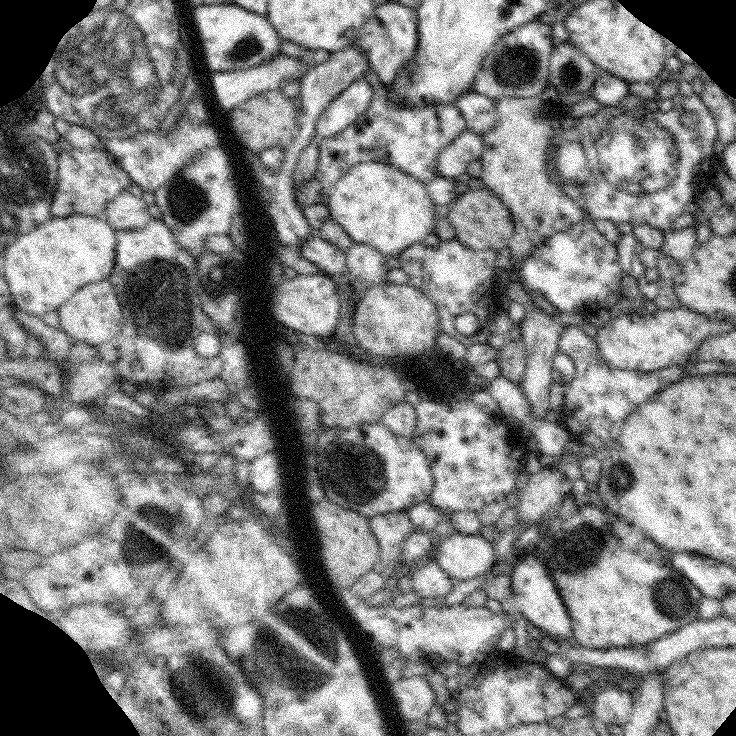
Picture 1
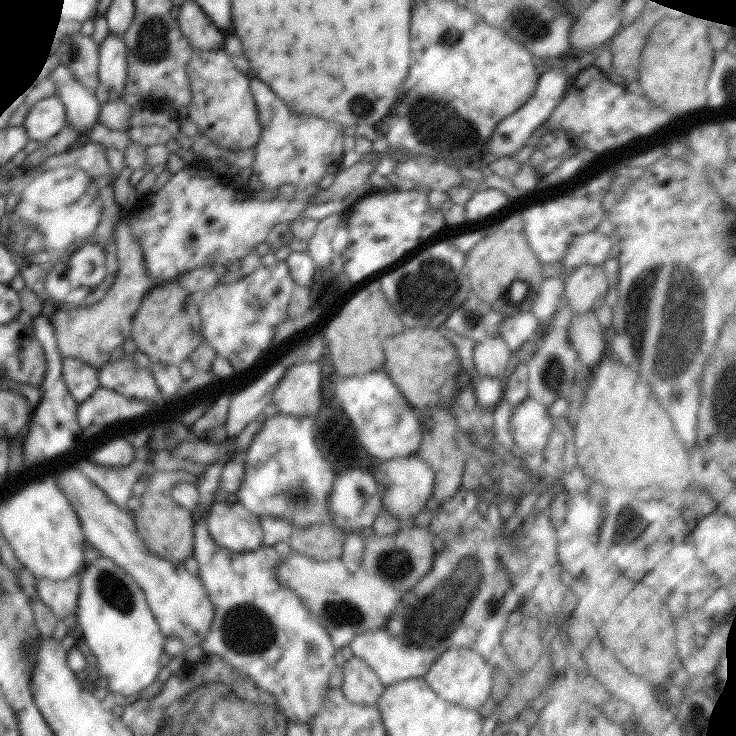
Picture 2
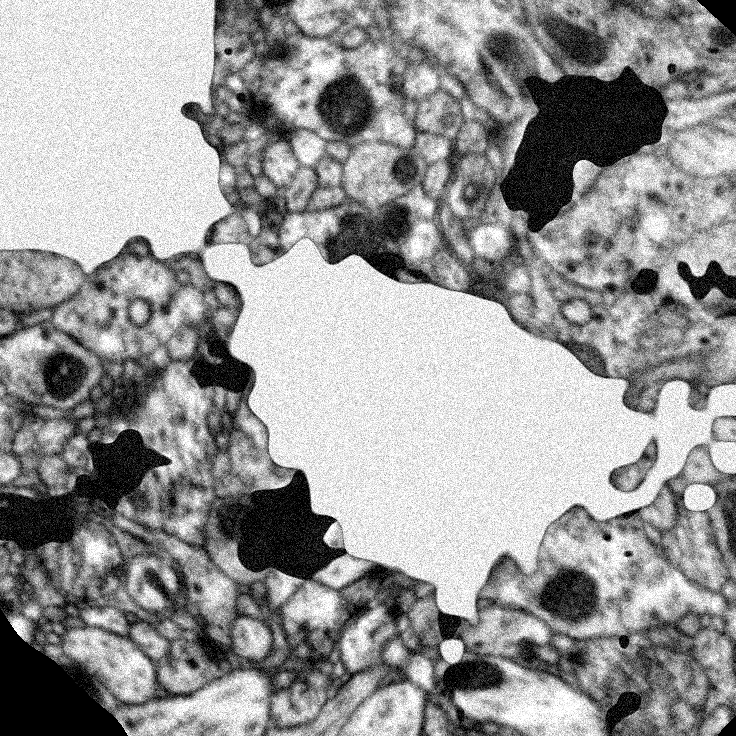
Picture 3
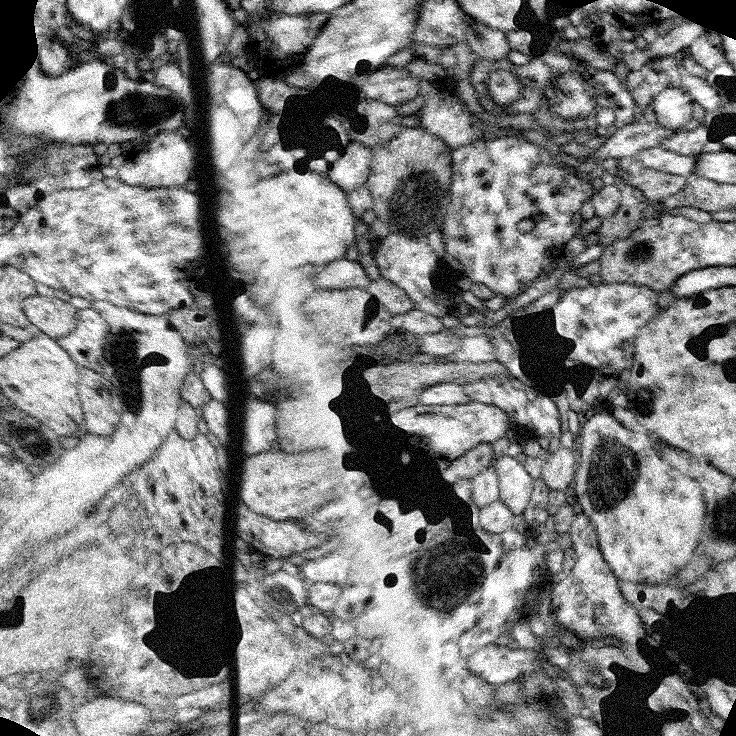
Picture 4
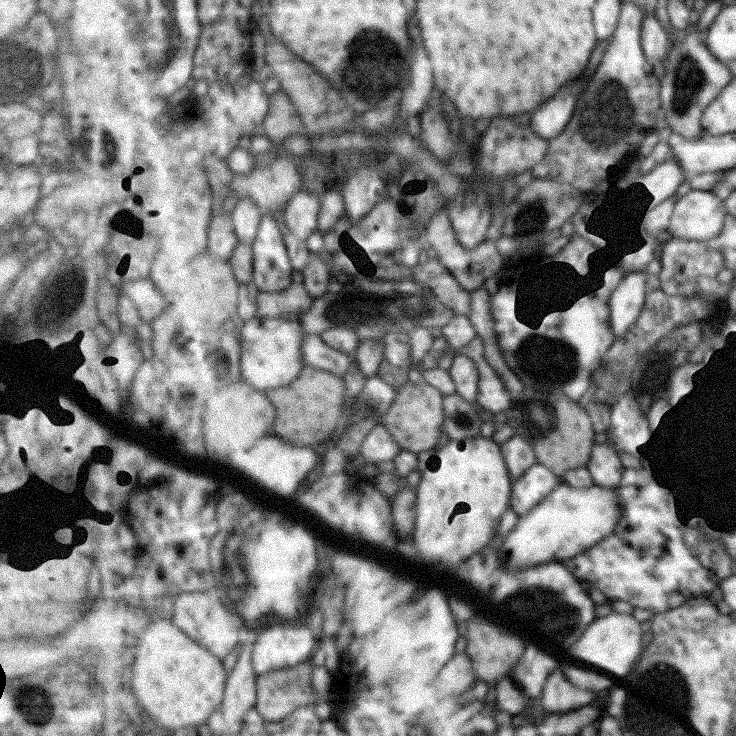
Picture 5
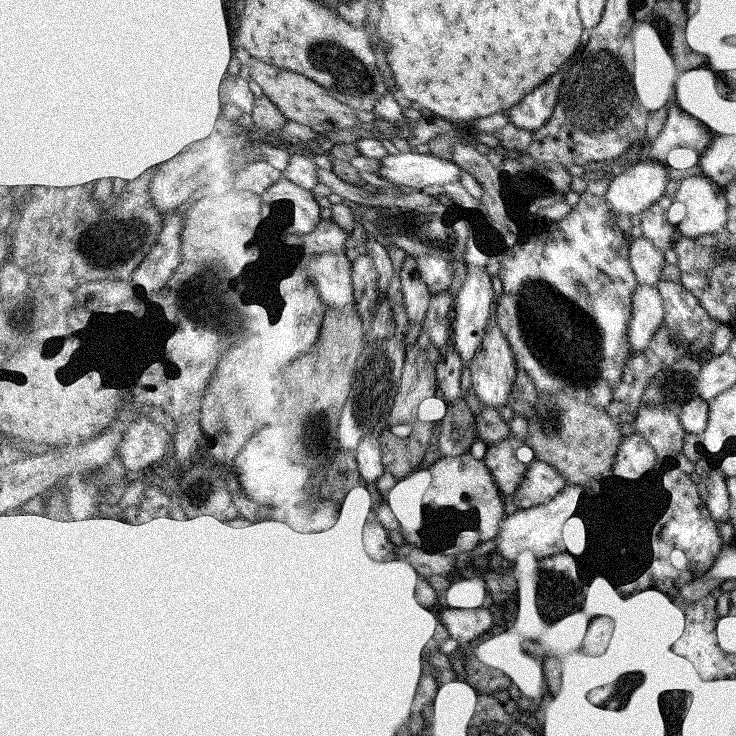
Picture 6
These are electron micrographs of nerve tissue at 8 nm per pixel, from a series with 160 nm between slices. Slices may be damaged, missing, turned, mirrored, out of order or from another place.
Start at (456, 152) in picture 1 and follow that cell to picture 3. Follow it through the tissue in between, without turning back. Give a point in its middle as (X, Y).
(282, 583)

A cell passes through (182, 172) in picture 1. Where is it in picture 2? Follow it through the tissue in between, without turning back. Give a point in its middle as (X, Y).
(339, 601)

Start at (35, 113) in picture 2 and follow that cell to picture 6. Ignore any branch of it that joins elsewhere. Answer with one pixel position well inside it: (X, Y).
(700, 208)

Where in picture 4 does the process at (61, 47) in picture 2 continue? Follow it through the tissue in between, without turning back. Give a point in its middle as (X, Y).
(690, 142)

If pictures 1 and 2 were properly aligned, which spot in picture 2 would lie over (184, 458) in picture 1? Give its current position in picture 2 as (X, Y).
(538, 522)

